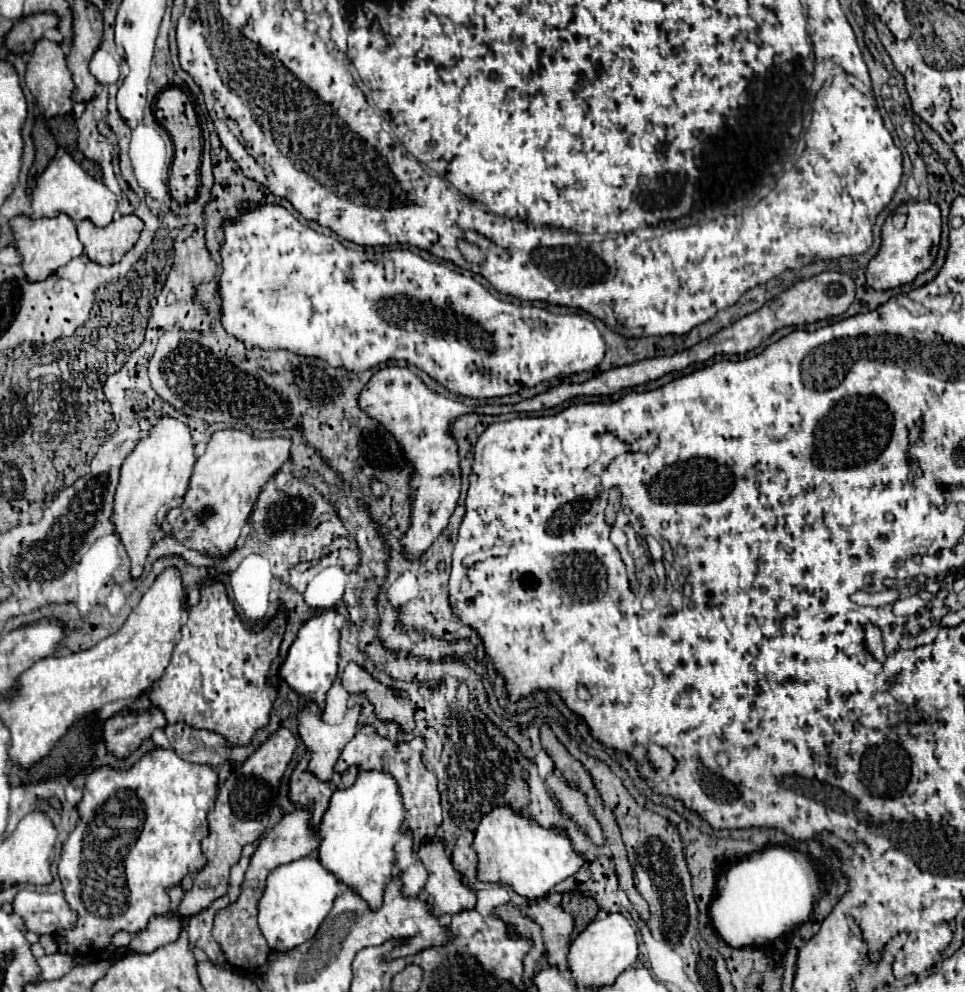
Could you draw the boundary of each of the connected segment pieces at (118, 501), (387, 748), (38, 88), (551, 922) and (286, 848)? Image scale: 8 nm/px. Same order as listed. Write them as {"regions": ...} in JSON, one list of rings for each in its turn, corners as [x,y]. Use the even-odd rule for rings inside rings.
{"regions":[[[[163,415],[159,423],[151,427],[151,433],[141,439],[123,461],[121,481],[115,495],[113,523],[115,531],[121,537],[121,543],[131,557],[131,575],[135,579],[143,573],[147,551],[159,537],[165,515],[173,507],[179,507],[179,503],[183,503],[183,495],[187,493],[195,459],[195,445],[187,423]]],[[[363,725],[359,727],[357,735],[345,745],[345,749],[341,751],[337,763],[335,763],[335,771],[343,773],[349,765],[357,765],[359,769],[371,769],[371,767],[379,767],[381,771],[387,771],[391,775],[395,775],[399,779],[401,791],[403,791],[403,803],[405,809],[411,807],[419,807],[421,809],[421,821],[411,821],[409,829],[415,835],[415,849],[419,849],[423,839],[431,839],[435,837],[435,831],[441,823],[441,805],[439,805],[439,791],[437,791],[437,777],[433,771],[429,771],[425,767],[423,761],[423,751],[425,751],[425,739],[423,737],[415,737],[411,741],[403,741],[403,743],[395,743],[387,737],[377,735],[373,725]]],[[[41,39],[35,49],[33,49],[33,55],[29,57],[27,61],[27,73],[25,73],[25,83],[27,87],[31,89],[31,93],[35,95],[37,99],[37,105],[39,109],[43,111],[43,115],[49,119],[49,117],[55,117],[55,115],[63,115],[63,113],[69,113],[75,105],[75,101],[71,99],[71,93],[75,91],[75,83],[73,83],[73,77],[67,69],[67,57],[65,53],[61,51],[59,43],[55,41],[49,41],[49,39]]],[[[545,901],[537,903],[535,907],[521,907],[521,911],[541,925],[549,963],[557,965],[563,975],[569,975],[571,969],[567,965],[567,955],[571,947],[571,933],[575,927],[573,915],[563,911],[561,905],[551,905]]],[[[297,807],[295,811],[285,813],[269,829],[269,833],[261,839],[257,851],[253,853],[251,865],[245,873],[245,881],[243,881],[239,899],[231,907],[225,907],[223,911],[219,911],[219,915],[215,915],[213,935],[219,941],[227,961],[233,967],[237,967],[237,969],[259,969],[267,961],[271,949],[269,949],[269,945],[267,945],[267,941],[265,941],[265,937],[259,929],[259,923],[257,923],[259,899],[263,897],[265,883],[267,883],[267,877],[271,875],[271,871],[275,871],[279,865],[291,863],[291,861],[301,859],[305,855],[317,855],[319,845],[321,845],[321,837],[315,829],[309,827],[309,821],[311,821],[311,811],[305,809],[305,807]]]]}

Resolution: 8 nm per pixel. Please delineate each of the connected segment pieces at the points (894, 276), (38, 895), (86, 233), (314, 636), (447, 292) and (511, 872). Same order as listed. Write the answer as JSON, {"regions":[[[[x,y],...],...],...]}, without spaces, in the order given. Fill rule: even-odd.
{"regions":[[[[905,203],[897,209],[907,215],[907,225],[899,231],[893,227],[891,219],[883,225],[883,243],[879,253],[871,259],[867,267],[867,285],[875,291],[887,291],[911,283],[919,273],[925,273],[937,259],[941,241],[941,211],[935,203]]],[[[23,889],[15,895],[13,909],[23,915],[27,929],[35,931],[37,935],[53,935],[61,929],[69,929],[77,919],[77,913],[69,907],[63,893]]],[[[117,215],[107,227],[97,227],[93,225],[89,219],[77,223],[77,233],[79,233],[79,241],[85,245],[85,253],[91,261],[101,263],[101,265],[113,265],[119,263],[121,257],[137,243],[139,235],[143,231],[143,221],[137,215]]],[[[325,609],[319,615],[313,615],[297,633],[285,663],[281,665],[279,675],[295,689],[297,693],[309,697],[311,701],[323,705],[329,687],[333,685],[339,671],[339,637],[341,631],[335,627],[335,609]]],[[[263,205],[263,207],[257,207],[255,211],[243,213],[235,223],[225,225],[223,229],[225,229],[225,243],[221,247],[223,275],[219,279],[219,293],[221,293],[221,299],[223,299],[223,327],[225,327],[225,331],[229,335],[233,335],[239,341],[247,343],[247,347],[287,349],[287,351],[295,351],[299,355],[313,355],[313,357],[325,359],[333,367],[345,367],[347,371],[355,371],[355,373],[365,371],[365,369],[371,369],[371,367],[381,365],[381,363],[387,363],[389,359],[395,359],[395,361],[401,361],[403,359],[407,363],[417,365],[429,377],[437,379],[451,393],[473,397],[473,399],[503,397],[503,395],[517,393],[523,387],[535,387],[537,383],[547,381],[547,379],[553,379],[553,377],[559,377],[559,375],[573,375],[573,373],[581,373],[581,371],[591,371],[605,357],[605,341],[603,341],[599,329],[595,327],[593,321],[583,319],[577,313],[555,315],[549,311],[543,312],[541,310],[542,308],[529,304],[534,309],[534,315],[521,319],[521,313],[519,313],[519,309],[513,303],[501,301],[501,299],[493,297],[473,277],[465,277],[461,273],[455,273],[455,271],[447,269],[443,263],[425,261],[425,259],[421,259],[419,255],[415,255],[415,253],[411,253],[407,249],[385,251],[383,255],[377,255],[375,259],[367,259],[367,253],[363,249],[347,249],[337,239],[315,233],[311,227],[301,225],[297,221],[297,217],[293,217],[281,205]]],[[[511,805],[493,807],[481,819],[473,849],[479,855],[477,875],[481,881],[511,885],[515,893],[527,899],[545,897],[557,883],[575,875],[585,863],[585,855],[573,847],[561,827],[541,827],[535,819],[515,813]]]]}

